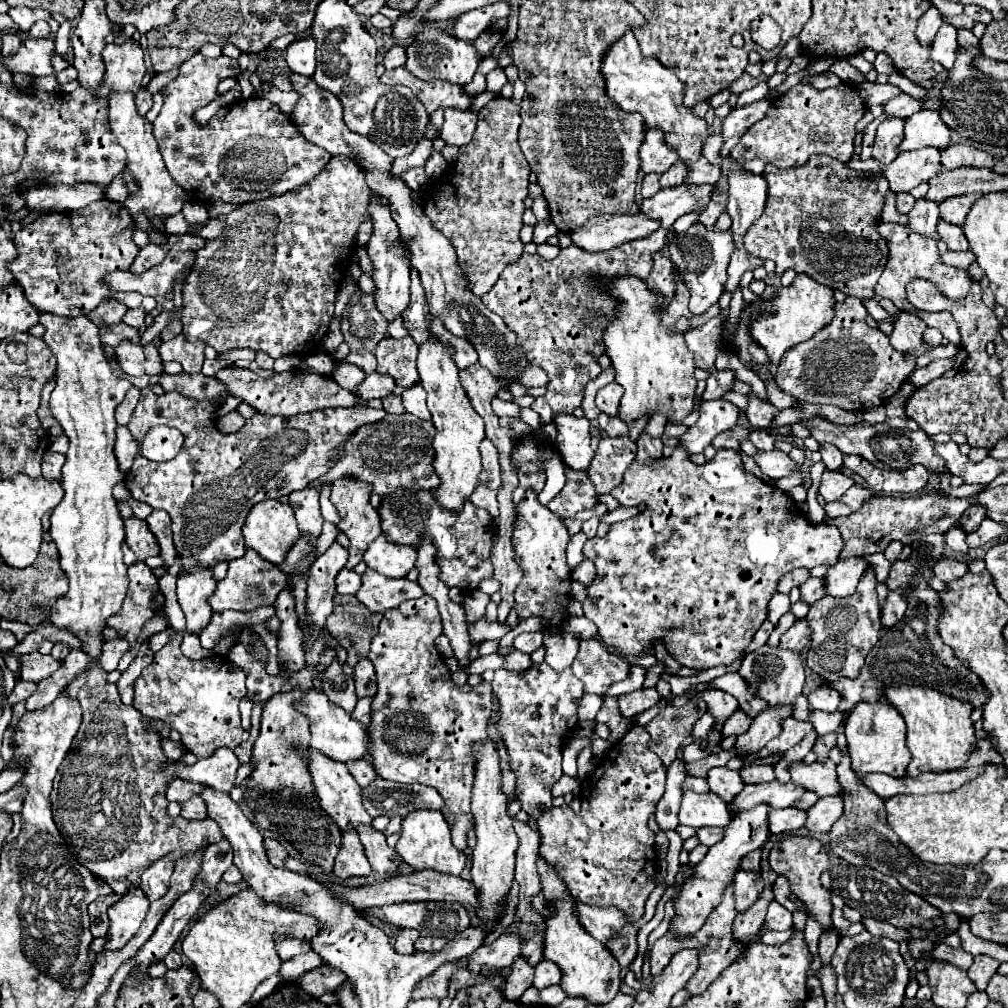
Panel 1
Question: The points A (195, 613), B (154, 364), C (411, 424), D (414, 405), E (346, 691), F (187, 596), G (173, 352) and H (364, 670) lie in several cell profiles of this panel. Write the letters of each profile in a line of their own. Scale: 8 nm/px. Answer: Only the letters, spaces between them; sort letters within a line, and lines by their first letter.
A F
B
C
D
E
G
H

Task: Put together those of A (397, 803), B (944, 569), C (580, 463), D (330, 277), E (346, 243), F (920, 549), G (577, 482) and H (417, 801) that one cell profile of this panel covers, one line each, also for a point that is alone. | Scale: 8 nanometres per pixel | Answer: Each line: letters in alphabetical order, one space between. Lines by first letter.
A H
B
C
D E
F
G

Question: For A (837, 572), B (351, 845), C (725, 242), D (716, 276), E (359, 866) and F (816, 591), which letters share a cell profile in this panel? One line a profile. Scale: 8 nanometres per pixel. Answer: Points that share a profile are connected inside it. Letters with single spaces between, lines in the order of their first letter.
A
B E
C D
F

